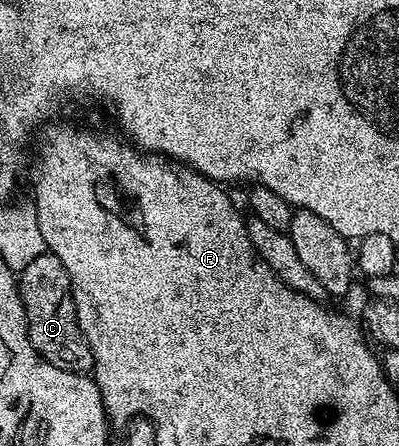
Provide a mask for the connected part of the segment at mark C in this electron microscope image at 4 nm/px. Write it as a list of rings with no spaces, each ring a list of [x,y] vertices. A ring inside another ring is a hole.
[[[45,252],[19,271],[18,285],[28,321],[30,344],[34,344],[36,351],[54,364],[54,368],[88,374],[92,369],[92,349],[78,324],[76,305],[72,299],[72,281],[66,272],[66,264],[62,264],[58,256]]]

